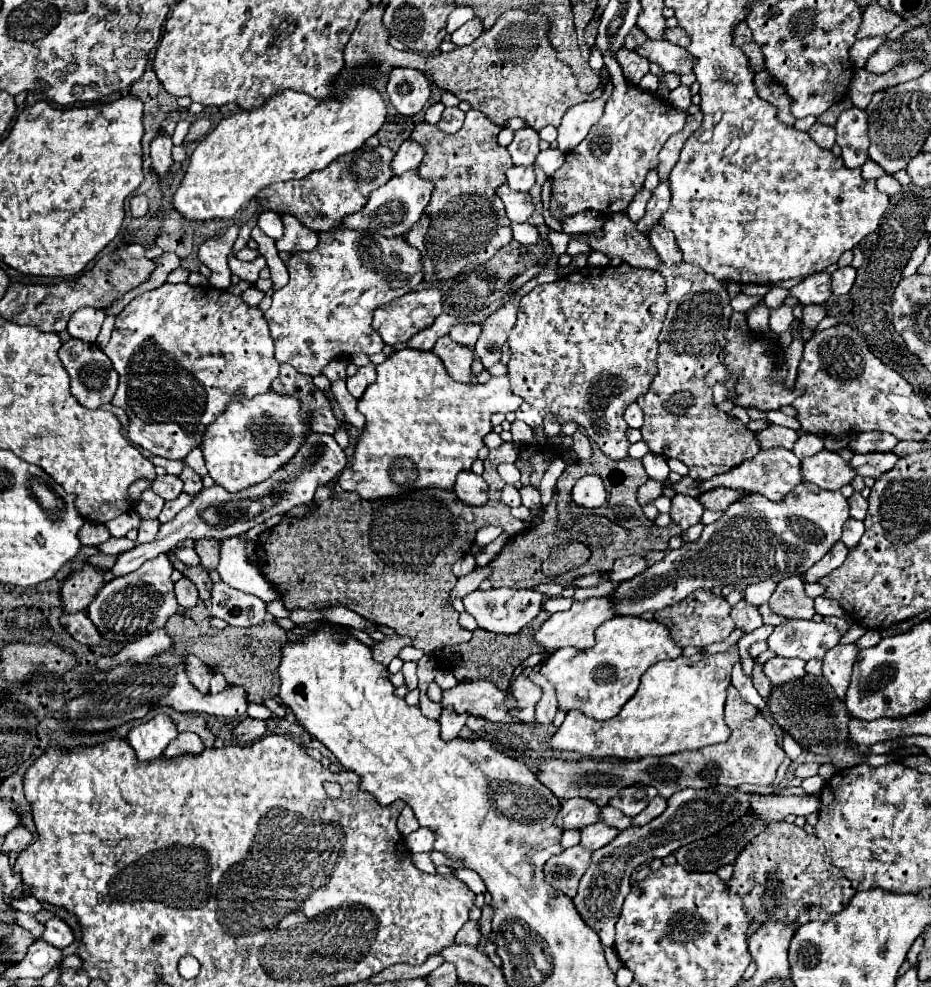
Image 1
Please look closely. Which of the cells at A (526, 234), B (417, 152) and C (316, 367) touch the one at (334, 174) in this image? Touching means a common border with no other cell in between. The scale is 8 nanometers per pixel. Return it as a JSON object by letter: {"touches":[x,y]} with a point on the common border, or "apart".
{"A":"apart","B":{"touches":[391,163]},"C":{"touches":[331,229]}}

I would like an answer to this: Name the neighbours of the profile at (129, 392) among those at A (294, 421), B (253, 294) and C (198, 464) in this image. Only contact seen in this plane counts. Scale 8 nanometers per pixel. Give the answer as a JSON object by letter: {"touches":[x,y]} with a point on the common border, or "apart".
{"A":{"touches":[225,409]},"B":{"touches":[247,303]},"C":{"touches":[189,452]}}

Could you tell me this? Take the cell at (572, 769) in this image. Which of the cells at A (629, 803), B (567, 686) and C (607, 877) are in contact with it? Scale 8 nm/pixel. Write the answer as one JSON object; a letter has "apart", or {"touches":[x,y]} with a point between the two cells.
{"A":{"touches":[635,783]},"B":"apart","C":{"touches":[702,788]}}

